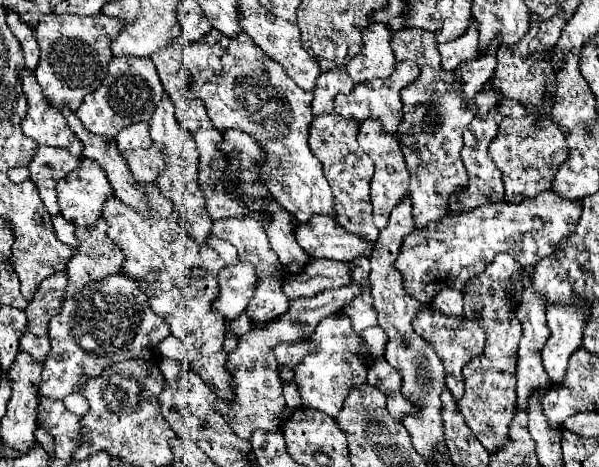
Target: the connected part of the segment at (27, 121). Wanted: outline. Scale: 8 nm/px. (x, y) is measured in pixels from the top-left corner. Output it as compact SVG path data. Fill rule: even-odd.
M26 66L20 68L20 82L22 82L22 90L28 98L28 114L20 122L24 136L32 138L36 144L66 148L68 152L72 152L74 156L80 158L82 142L78 140L78 136L74 136L74 132L70 130L62 112L58 108L54 108L50 104L50 100L46 100L46 96L42 94L42 88L36 82L36 76L30 68L26 68Z

